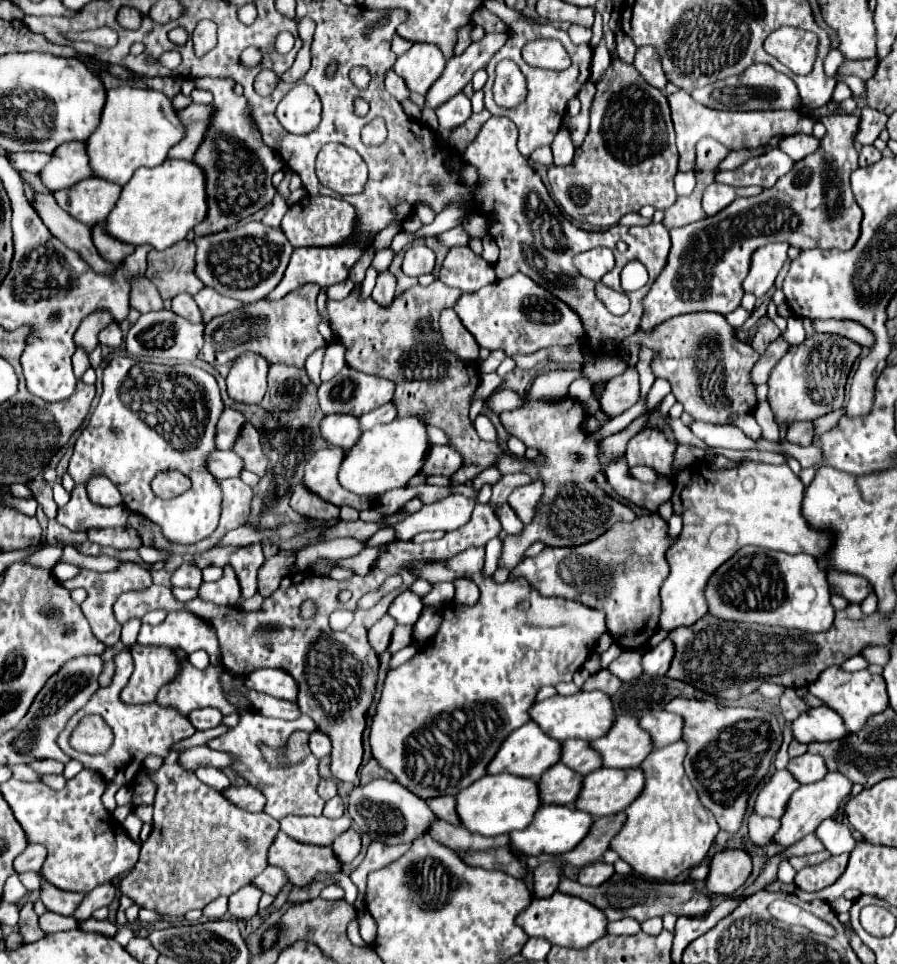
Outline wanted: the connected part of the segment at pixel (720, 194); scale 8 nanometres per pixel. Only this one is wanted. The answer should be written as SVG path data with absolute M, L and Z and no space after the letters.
M714 182L704 191L702 196L702 208L708 217L722 211L726 205L730 205L736 197L750 197L762 193L762 187L733 187Z

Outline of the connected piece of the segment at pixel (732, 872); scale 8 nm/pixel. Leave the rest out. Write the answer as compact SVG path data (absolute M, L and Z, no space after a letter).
M744 849L718 851L710 863L708 891L732 895L738 891L752 873L752 857Z

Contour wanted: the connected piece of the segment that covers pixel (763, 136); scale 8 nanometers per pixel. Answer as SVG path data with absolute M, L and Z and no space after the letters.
M680 89L678 93L668 97L672 109L672 121L676 129L676 145L680 153L678 171L692 171L696 159L696 143L702 137L712 137L720 141L724 147L732 149L746 149L746 147L760 147L774 135L794 135L794 133L812 133L814 119L802 115L798 111L716 111L700 105L690 97L688 91Z

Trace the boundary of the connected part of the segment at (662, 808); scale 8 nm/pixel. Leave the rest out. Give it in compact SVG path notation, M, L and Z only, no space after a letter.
M680 739L668 747L654 749L650 755L642 762L641 769L645 777L644 791L640 797L626 809L626 823L622 831L612 839L612 849L624 859L636 873L642 873L652 879L660 881L672 881L684 871L700 865L700 861L706 857L714 837L718 835L720 827L710 811L702 807L696 789L690 785L688 775L684 773L684 757L686 757L686 743Z

